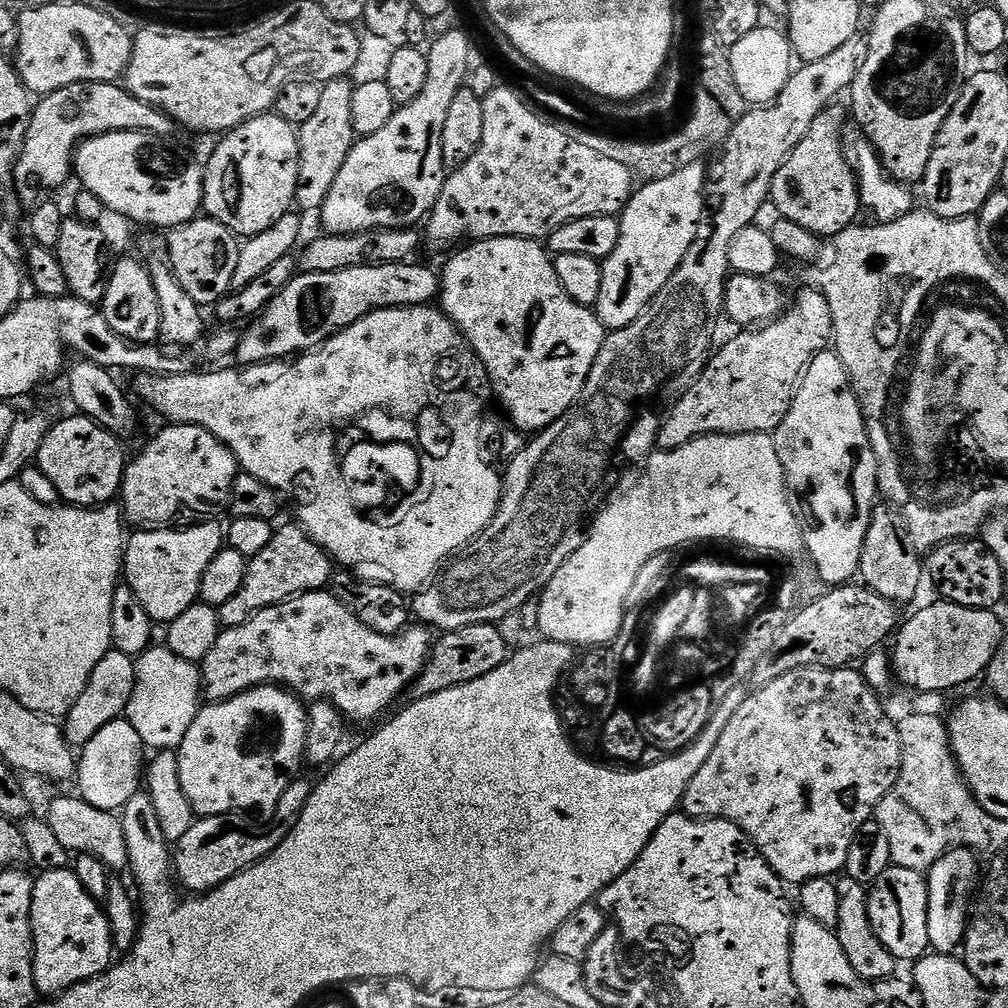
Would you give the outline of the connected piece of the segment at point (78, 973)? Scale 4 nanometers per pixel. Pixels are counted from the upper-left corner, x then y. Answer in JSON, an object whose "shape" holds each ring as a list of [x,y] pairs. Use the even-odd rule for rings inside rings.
{"shape":[[[71,867],[58,870],[44,870],[34,880],[32,895],[32,965],[34,966],[34,982],[36,991],[41,997],[55,998],[68,988],[78,986],[87,980],[108,971],[114,960],[112,931],[108,925],[108,917],[104,915],[101,901],[90,898],[86,894],[86,886],[78,882],[75,871]]]}

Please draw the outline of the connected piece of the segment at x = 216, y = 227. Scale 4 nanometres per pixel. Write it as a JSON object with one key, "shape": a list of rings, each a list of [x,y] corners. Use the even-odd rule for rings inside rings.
{"shape":[[[197,218],[171,229],[167,236],[168,261],[172,264],[172,270],[182,290],[186,290],[186,294],[190,294],[196,304],[214,306],[223,296],[228,295],[242,247],[236,233],[222,226],[217,220]]]}

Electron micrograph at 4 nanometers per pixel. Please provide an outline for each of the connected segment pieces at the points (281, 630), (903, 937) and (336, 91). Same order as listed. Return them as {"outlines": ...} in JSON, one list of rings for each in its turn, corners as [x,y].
{"outlines":[[[[321,590],[318,592],[306,592],[303,596],[294,596],[291,600],[284,600],[281,604],[275,604],[269,608],[263,608],[261,612],[250,618],[250,622],[246,622],[242,626],[234,626],[233,628],[223,629],[220,637],[214,642],[214,646],[210,650],[210,654],[206,654],[206,658],[202,661],[202,692],[209,701],[229,700],[238,694],[242,694],[251,688],[259,688],[261,684],[275,684],[283,686],[289,692],[296,693],[297,696],[308,702],[327,702],[333,704],[340,712],[344,713],[345,721],[356,724],[368,724],[371,720],[376,720],[403,692],[409,691],[410,685],[416,680],[416,675],[424,668],[425,657],[420,656],[420,648],[416,645],[416,636],[412,630],[399,632],[396,636],[383,636],[374,630],[370,630],[366,626],[362,626],[362,622],[358,622],[358,618],[350,609],[342,602],[338,602],[338,598],[332,595],[331,591]]],[[[890,866],[868,888],[870,926],[897,961],[915,962],[929,951],[928,882],[921,873]]],[[[348,78],[327,81],[322,87],[322,98],[316,113],[305,124],[299,125],[300,165],[294,204],[297,209],[301,208],[301,213],[319,213],[326,202],[326,194],[330,194],[330,186],[334,186],[334,178],[338,178],[338,170],[342,170],[342,162],[346,162],[352,145],[358,139],[350,122],[353,87],[353,81]]]]}

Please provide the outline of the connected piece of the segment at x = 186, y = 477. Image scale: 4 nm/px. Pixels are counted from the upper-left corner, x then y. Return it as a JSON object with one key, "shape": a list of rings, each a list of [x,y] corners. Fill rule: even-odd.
{"shape":[[[169,423],[164,427],[168,428],[162,429],[161,432],[158,433],[157,436],[154,437],[153,440],[150,441],[149,444],[146,445],[145,448],[133,458],[133,460],[131,457],[130,463],[127,465],[127,467],[125,467],[124,481],[120,487],[118,500],[122,505],[122,515],[129,525],[136,524],[132,526],[168,526],[171,525],[173,521],[175,521],[172,519],[174,519],[175,516],[179,514],[179,512],[208,512],[204,514],[216,514],[216,511],[218,511],[219,508],[227,509],[232,503],[232,487],[234,486],[234,482],[236,481],[236,477],[238,475],[238,465],[231,450],[218,438],[214,438],[214,434],[210,434],[206,430],[202,430],[193,424]]]}

